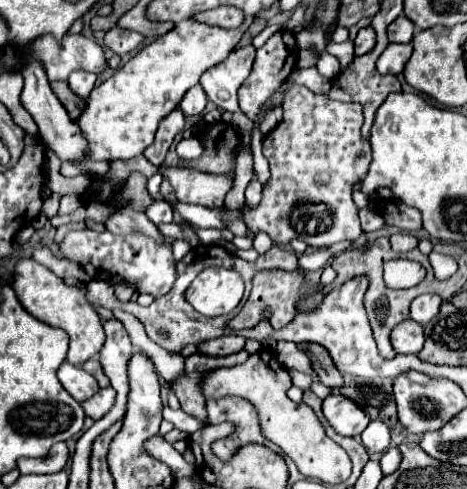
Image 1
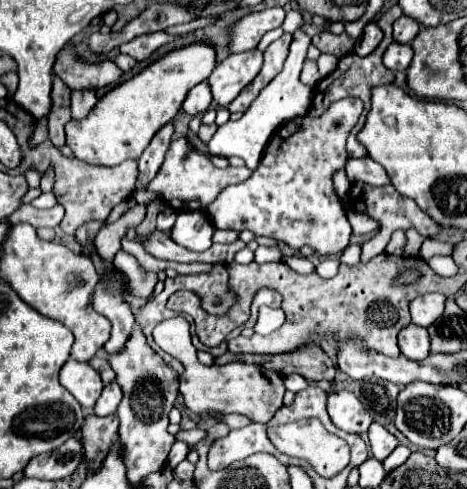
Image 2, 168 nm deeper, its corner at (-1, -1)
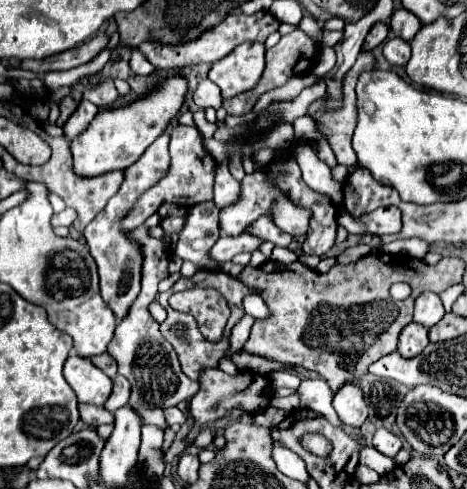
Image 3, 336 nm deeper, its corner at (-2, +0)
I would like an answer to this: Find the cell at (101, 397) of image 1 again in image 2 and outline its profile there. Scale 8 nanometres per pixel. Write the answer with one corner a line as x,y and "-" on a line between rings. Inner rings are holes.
116,382
104,386
102,390
102,396
98,398
96,406
94,406
94,414
96,416
110,416
110,414
116,414
116,408
122,400
122,390

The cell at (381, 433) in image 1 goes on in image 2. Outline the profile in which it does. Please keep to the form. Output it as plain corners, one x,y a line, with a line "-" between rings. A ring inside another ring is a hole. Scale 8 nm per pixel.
372,422
370,430
368,430
368,438
370,438
372,456
380,462
398,446
398,440
384,426
380,426
378,422

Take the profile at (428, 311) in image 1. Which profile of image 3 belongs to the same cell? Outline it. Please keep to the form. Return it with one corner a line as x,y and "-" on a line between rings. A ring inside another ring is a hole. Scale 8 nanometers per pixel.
423,291
415,299
415,319
413,319
415,323
421,323
423,327
433,327
443,315
445,315
445,309
437,293

